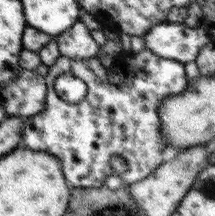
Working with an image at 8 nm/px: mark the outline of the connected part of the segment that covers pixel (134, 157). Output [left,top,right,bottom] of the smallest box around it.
[17,47,188,188]

